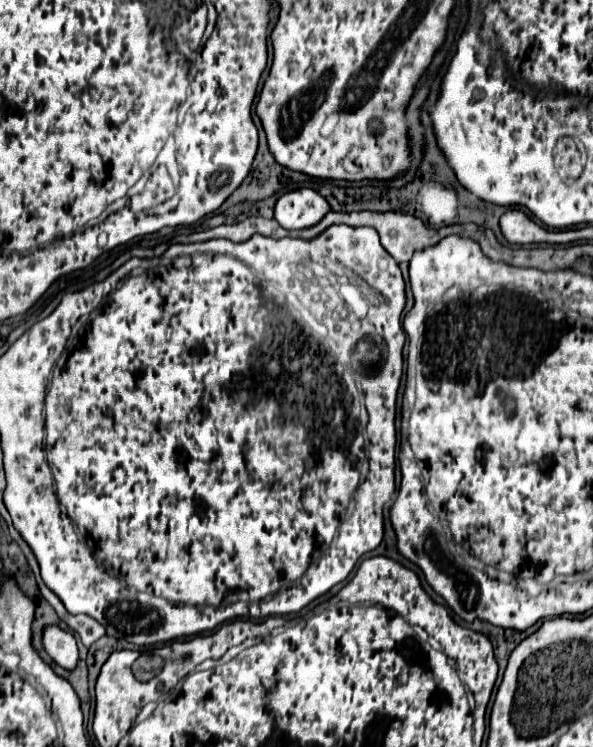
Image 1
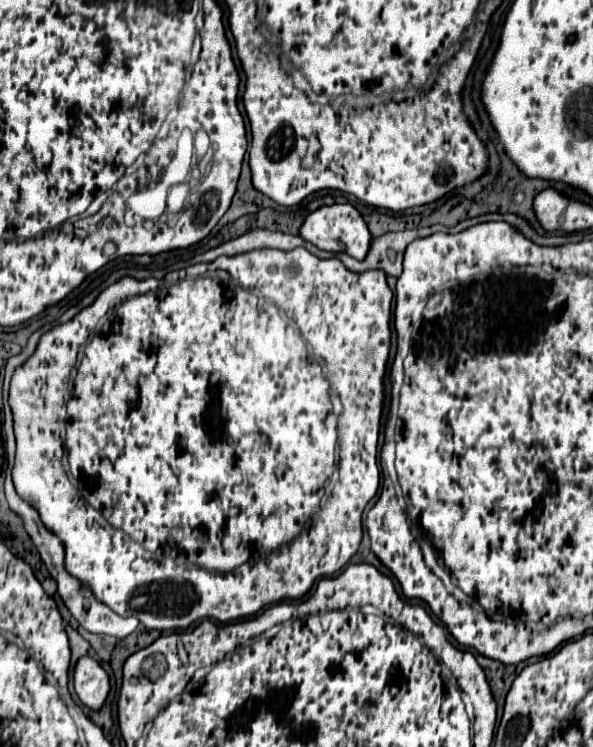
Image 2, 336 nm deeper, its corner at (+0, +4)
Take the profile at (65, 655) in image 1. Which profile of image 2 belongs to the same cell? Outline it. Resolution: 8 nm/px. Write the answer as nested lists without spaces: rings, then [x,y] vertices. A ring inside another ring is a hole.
[[[81,656],[75,664],[73,688],[85,706],[99,710],[109,692],[107,672],[91,656]]]

